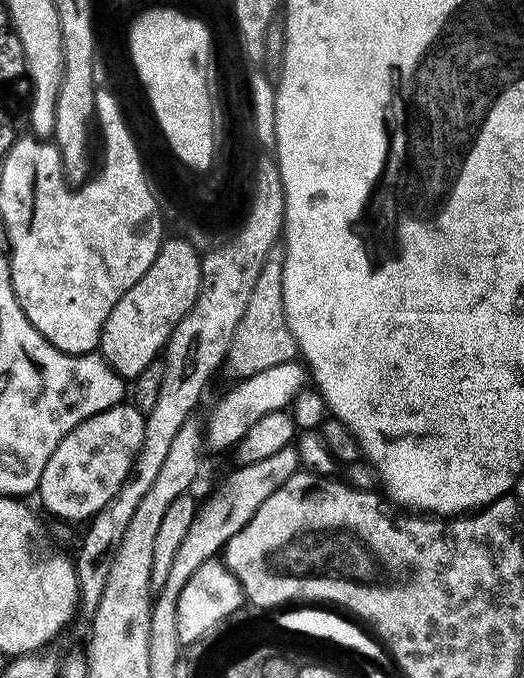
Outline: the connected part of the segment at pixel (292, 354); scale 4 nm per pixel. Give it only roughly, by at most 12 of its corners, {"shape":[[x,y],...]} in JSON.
{"shape":[[272,248],[230,342],[226,368],[253,376],[297,359]]}

